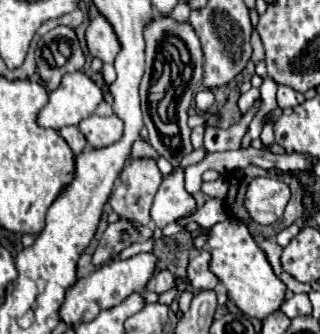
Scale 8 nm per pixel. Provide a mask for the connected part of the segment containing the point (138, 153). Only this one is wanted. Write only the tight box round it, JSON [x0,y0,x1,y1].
[130,140,158,160]

